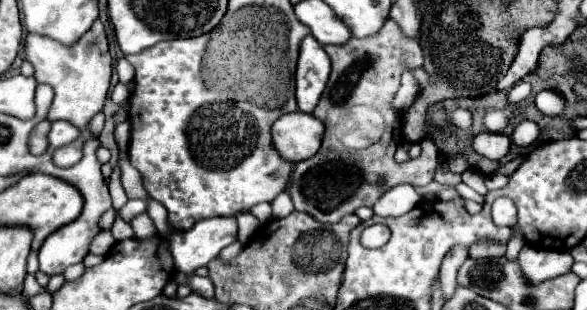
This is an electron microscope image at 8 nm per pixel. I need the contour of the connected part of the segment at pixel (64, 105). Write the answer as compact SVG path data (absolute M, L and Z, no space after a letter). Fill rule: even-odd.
M100 20L94 22L94 26L78 40L74 46L62 46L60 42L54 42L52 38L40 36L40 34L28 34L26 38L26 60L34 66L34 78L38 82L50 84L54 88L54 102L48 112L48 120L68 120L74 126L80 128L82 136L71 144L57 149L53 154L53 161L58 167L70 167L82 158L82 147L90 136L88 122L94 114L102 112L108 86L112 78L112 58L108 52L108 40L106 32Z

